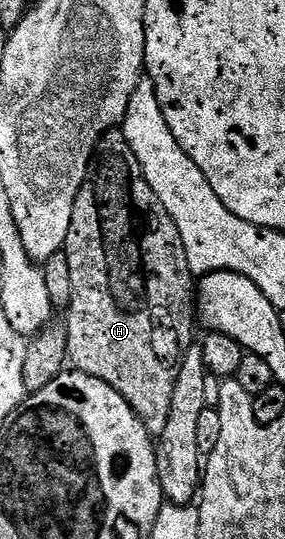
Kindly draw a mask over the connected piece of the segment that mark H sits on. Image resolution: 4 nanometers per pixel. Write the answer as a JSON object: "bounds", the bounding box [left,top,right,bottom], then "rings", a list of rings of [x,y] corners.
{"bounds":[63,131,197,439],"rings":[[[121,131],[106,133],[95,149],[87,178],[77,195],[77,203],[73,203],[73,219],[69,223],[69,235],[63,245],[63,252],[69,259],[69,283],[73,283],[71,306],[65,311],[68,362],[78,372],[93,375],[93,379],[101,379],[101,383],[109,383],[109,387],[113,387],[113,391],[121,394],[129,403],[129,407],[133,407],[141,423],[151,432],[152,438],[158,439],[161,431],[165,431],[165,423],[169,423],[169,403],[173,403],[173,387],[177,387],[179,365],[194,342],[191,340],[195,337],[195,325],[197,326],[197,281],[189,267],[189,259],[185,255],[185,243],[181,243],[181,231],[177,231],[177,223],[173,223],[161,199],[153,195],[153,187],[149,187],[149,183],[143,178],[141,163],[137,163],[137,155],[133,155],[133,147],[129,147]]]}

